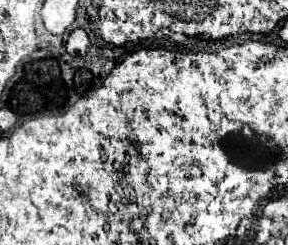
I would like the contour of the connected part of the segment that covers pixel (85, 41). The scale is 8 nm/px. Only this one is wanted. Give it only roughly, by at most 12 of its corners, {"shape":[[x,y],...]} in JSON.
{"shape":[[75,28],[67,38],[71,56],[85,56],[89,36],[83,28]]}

